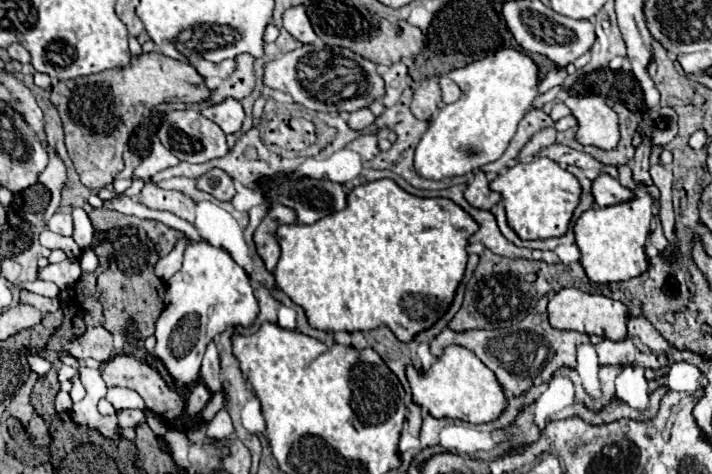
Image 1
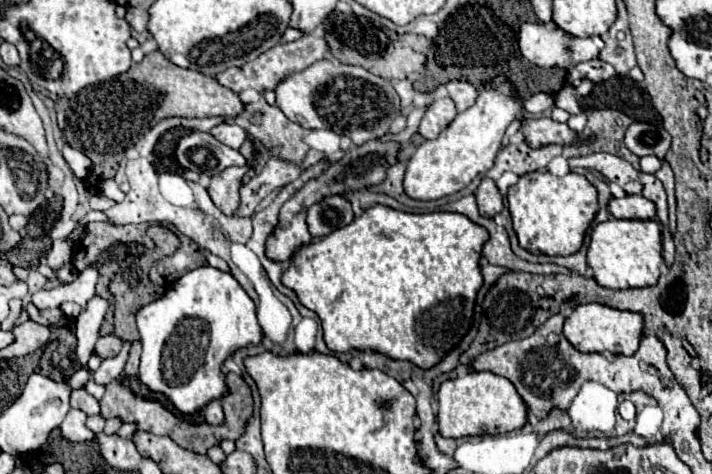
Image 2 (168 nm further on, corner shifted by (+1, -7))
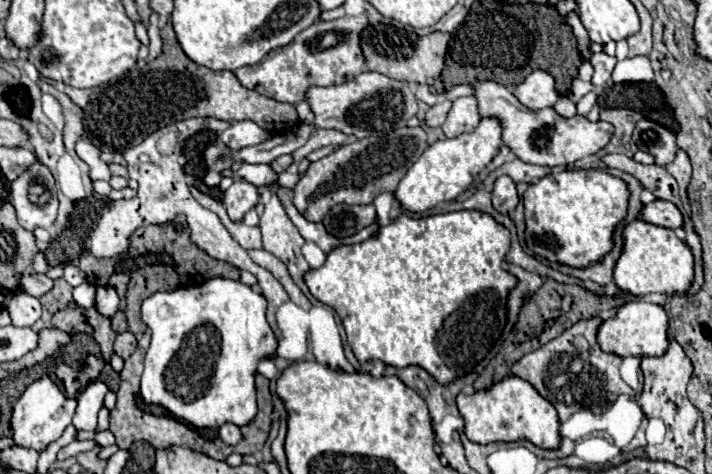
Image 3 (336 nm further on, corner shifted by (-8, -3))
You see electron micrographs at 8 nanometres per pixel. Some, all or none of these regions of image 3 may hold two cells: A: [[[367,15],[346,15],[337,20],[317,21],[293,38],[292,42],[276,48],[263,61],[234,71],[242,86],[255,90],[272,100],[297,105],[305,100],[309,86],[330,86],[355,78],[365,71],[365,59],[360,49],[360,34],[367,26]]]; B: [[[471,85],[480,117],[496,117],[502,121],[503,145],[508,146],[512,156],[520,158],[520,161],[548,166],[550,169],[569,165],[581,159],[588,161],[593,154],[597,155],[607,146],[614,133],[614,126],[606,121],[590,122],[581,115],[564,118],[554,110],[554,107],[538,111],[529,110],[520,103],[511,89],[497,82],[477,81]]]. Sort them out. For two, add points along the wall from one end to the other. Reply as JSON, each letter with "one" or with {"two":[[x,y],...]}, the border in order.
{"A":"one","B":"one"}

